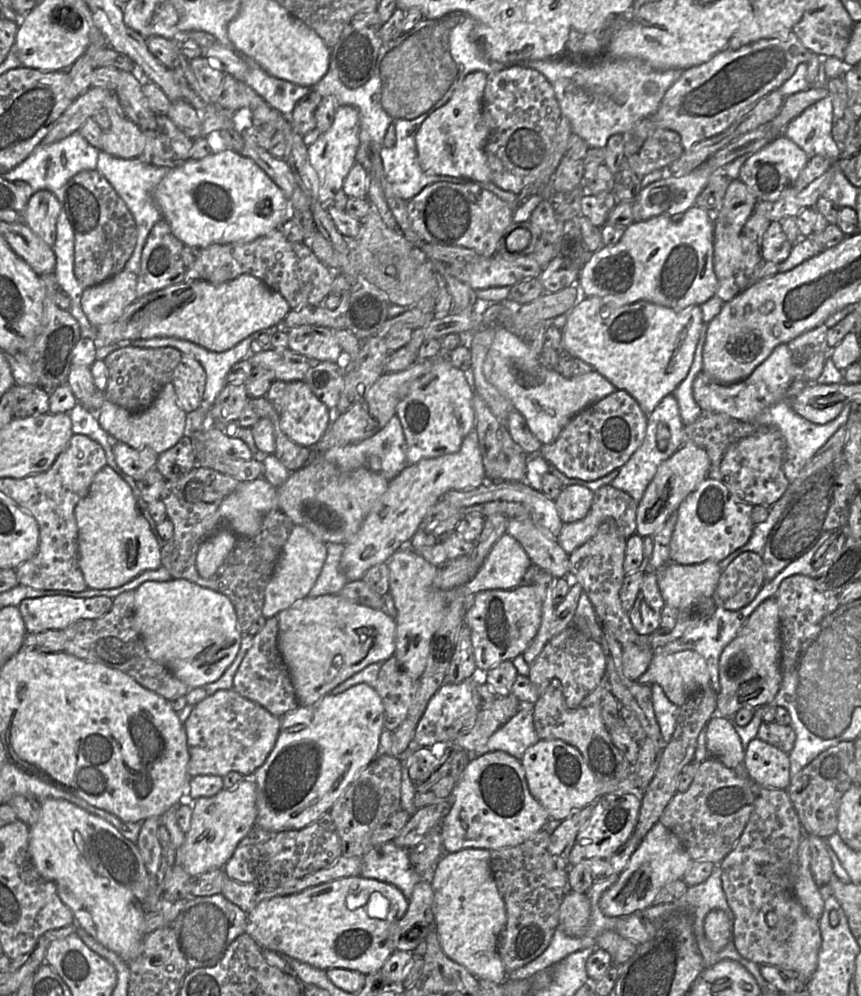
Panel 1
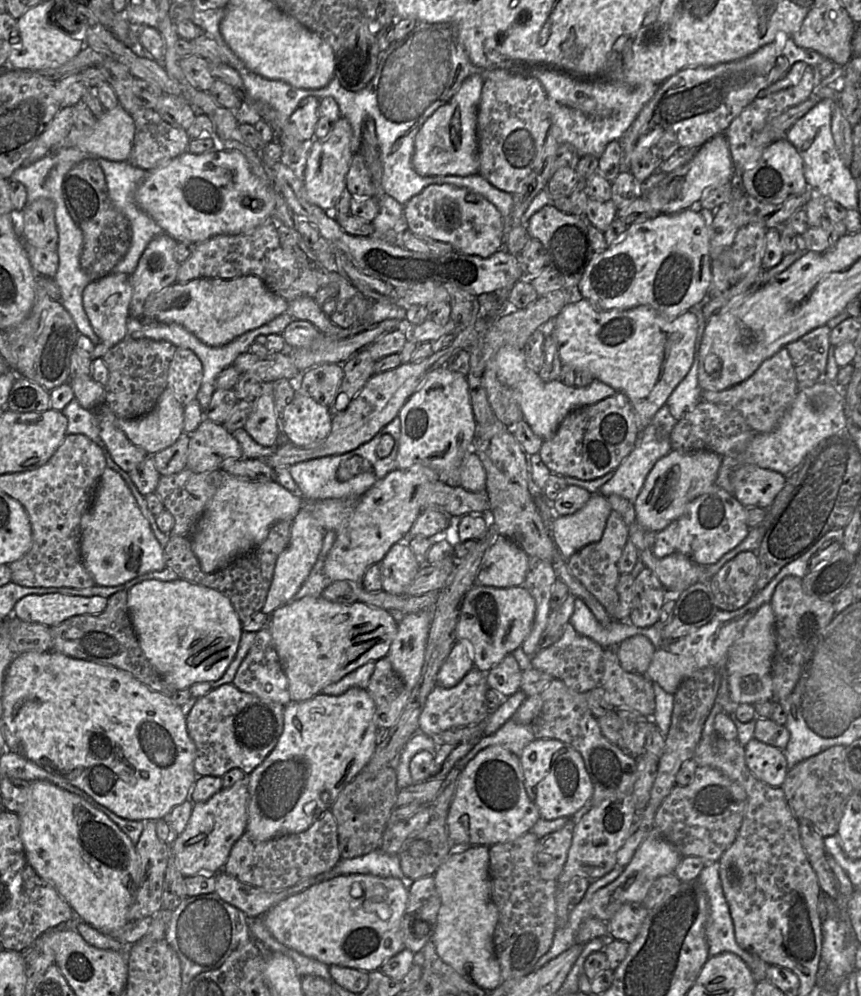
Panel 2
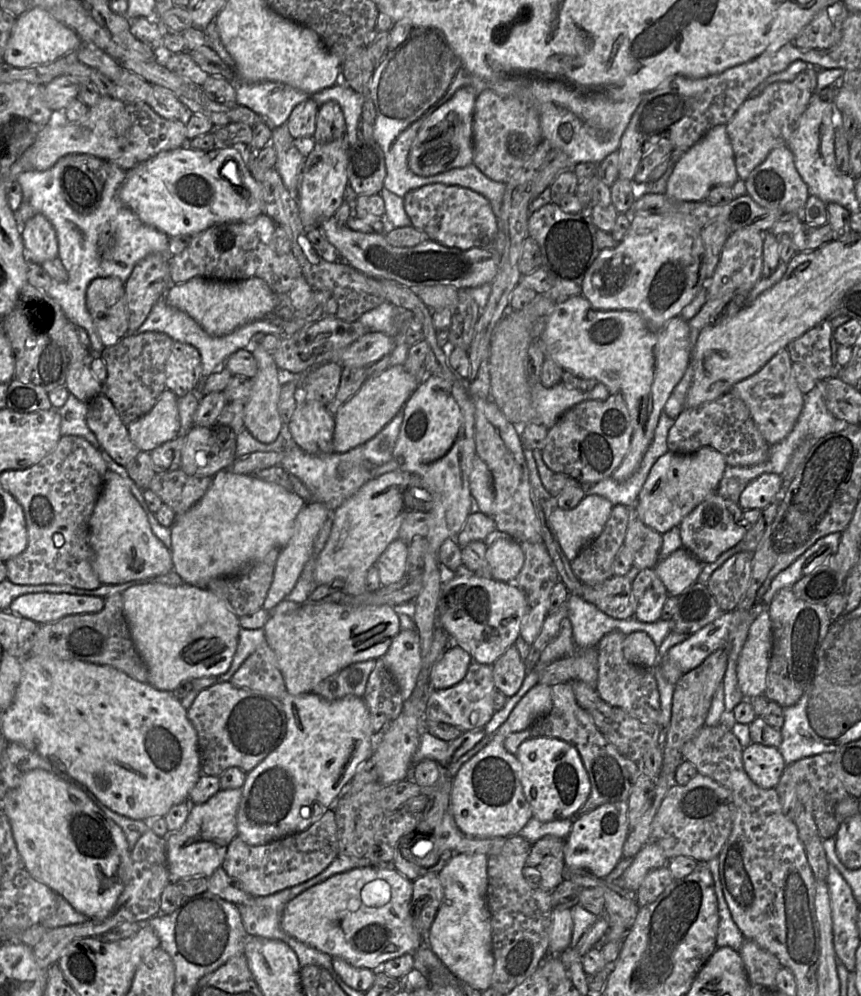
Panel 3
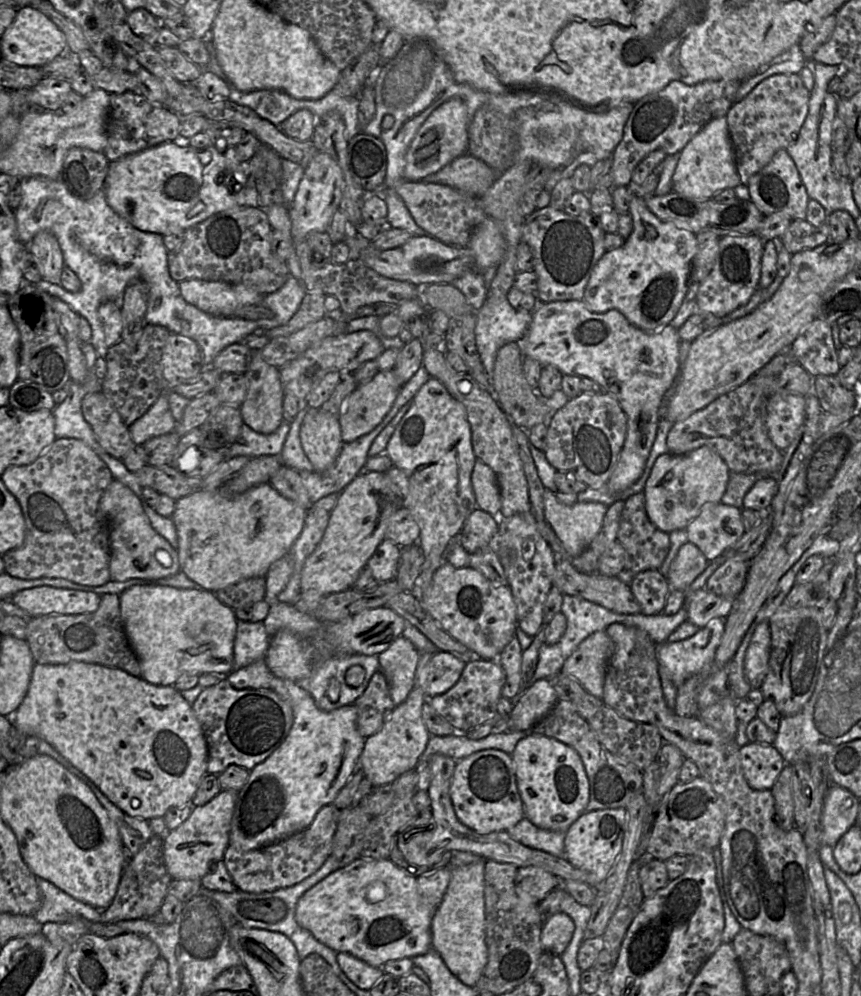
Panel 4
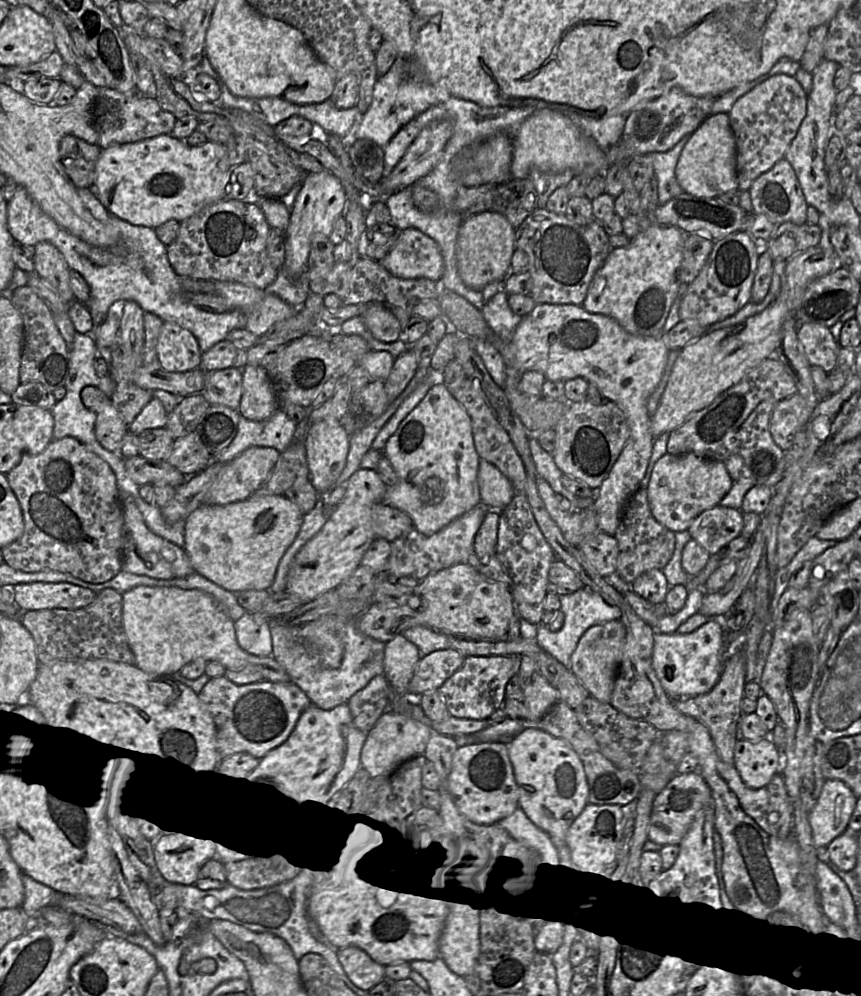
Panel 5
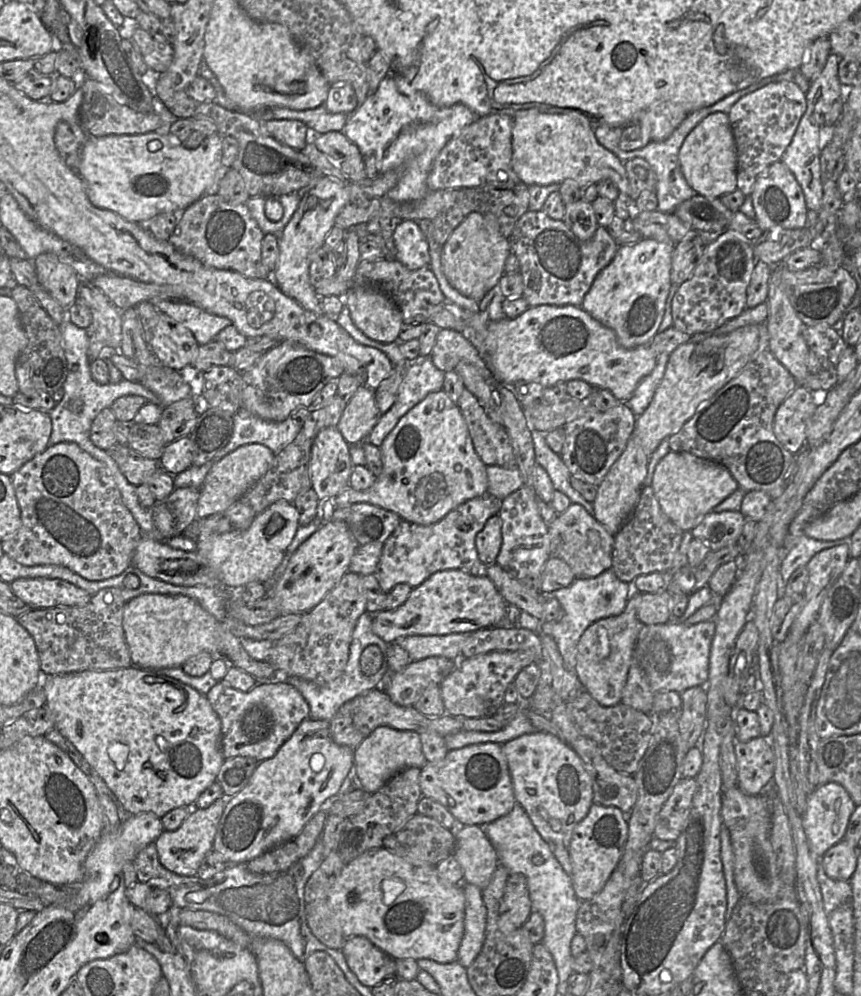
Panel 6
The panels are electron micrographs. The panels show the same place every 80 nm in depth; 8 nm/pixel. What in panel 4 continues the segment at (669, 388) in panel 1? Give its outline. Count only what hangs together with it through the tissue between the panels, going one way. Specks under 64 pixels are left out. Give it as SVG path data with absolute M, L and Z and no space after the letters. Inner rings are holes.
M583 299L581 301L556 301L550 303L539 303L531 313L532 321L528 330L523 338L517 341L525 358L532 358L538 361L542 366L552 366L559 370L563 375L589 378L597 382L605 393L613 396L618 401L620 407L627 416L626 440L624 442L622 451L620 452L617 464L606 483L610 493L612 493L613 495L618 495L622 491L626 490L629 486L631 486L634 482L636 482L643 474L647 459L656 438L656 430L658 428L658 423L660 420L659 407L661 401L664 394L673 385L674 380L680 372L679 346L681 343L681 339L678 334L678 329L668 324L656 332L645 332L630 324L628 320L617 310L610 310L605 313L591 312L586 307Z

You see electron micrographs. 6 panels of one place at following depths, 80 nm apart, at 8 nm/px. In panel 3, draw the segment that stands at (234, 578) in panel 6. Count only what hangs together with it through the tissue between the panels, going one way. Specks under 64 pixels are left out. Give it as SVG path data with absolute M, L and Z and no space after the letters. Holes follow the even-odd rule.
M221 470L202 498L186 512L175 517L171 529L173 571L186 584L205 587L215 578L232 576L264 558L272 549L283 549L294 533L294 523L306 501L284 487L257 478Z

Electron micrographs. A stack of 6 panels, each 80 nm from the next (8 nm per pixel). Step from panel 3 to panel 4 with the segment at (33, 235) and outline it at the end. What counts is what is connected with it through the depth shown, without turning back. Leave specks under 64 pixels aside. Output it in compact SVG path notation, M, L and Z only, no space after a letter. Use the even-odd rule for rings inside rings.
M46 230L40 231L25 245L33 255L43 280L60 284L65 263L59 242L54 234Z

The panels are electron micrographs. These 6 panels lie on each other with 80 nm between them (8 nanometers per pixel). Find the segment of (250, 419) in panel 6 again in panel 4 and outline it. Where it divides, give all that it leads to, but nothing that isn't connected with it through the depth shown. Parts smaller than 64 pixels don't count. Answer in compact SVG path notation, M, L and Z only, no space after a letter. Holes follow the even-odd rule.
M285 420L270 434L257 433L243 423L236 441L227 448L226 459L237 456L250 458L261 455L279 456L289 430L290 423Z

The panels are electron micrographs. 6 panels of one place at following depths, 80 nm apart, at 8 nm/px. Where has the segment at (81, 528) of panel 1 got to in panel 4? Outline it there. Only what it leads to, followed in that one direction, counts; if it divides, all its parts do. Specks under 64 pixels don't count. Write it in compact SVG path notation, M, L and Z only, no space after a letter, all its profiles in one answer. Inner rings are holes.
M113 479L104 491L98 509L109 525L110 581L123 582L132 578L158 580L180 571L177 550L152 528L140 500L127 486Z

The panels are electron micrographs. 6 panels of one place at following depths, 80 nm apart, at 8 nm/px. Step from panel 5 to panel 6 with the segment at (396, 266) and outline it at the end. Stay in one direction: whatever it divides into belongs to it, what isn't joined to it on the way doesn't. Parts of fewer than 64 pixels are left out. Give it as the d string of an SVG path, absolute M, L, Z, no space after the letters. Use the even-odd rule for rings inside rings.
M416 221L396 222L393 237L396 248L395 260L410 270L429 267L429 243Z

